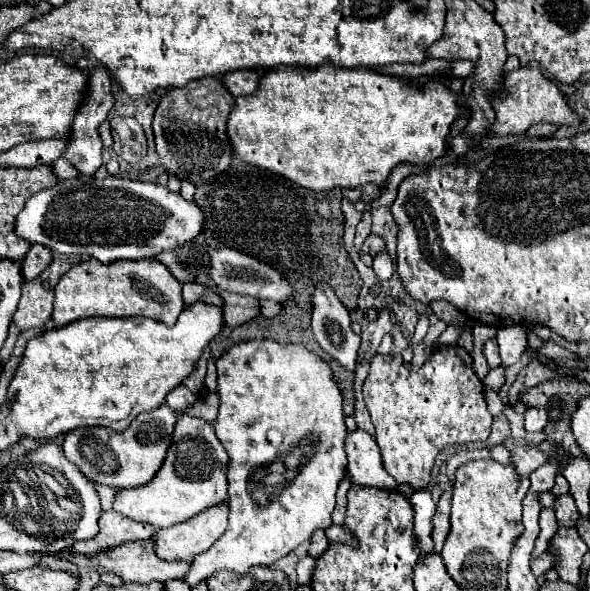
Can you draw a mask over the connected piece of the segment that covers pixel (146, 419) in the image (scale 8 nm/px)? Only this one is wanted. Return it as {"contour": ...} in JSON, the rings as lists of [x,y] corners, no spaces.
{"contour":[[[162,404],[158,410],[138,414],[124,432],[104,427],[77,428],[64,436],[64,454],[88,480],[96,484],[110,488],[138,488],[148,484],[160,470],[170,446],[176,418],[176,412]]]}

